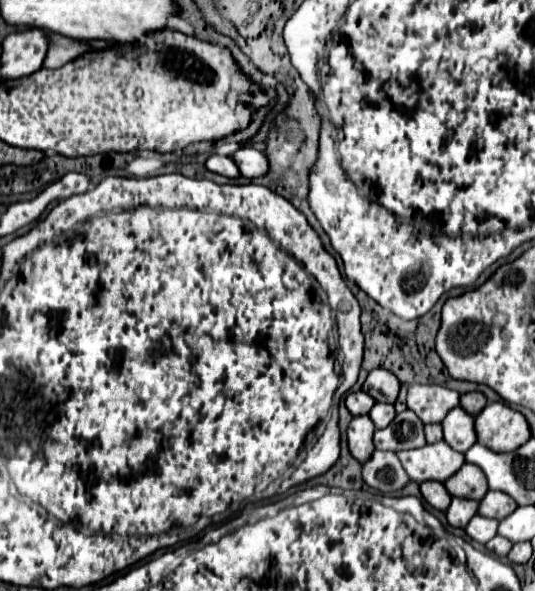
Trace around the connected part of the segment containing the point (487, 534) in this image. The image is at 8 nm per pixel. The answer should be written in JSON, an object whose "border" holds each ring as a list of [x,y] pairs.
{"border":[[[474,515],[466,527],[466,533],[478,543],[488,543],[496,535],[496,529],[498,529],[498,521],[486,519],[482,515]]]}

